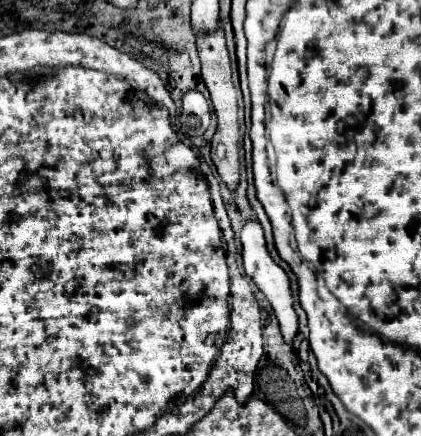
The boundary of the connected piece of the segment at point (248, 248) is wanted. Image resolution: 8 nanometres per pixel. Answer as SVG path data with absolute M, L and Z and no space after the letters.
M249 219L245 221L243 229L241 229L241 257L243 257L243 267L245 267L245 273L257 283L257 287L263 291L263 295L269 299L277 319L279 319L279 327L281 327L281 333L283 333L283 339L287 343L293 341L293 337L297 335L299 327L297 327L297 315L293 311L293 297L291 297L291 289L289 289L289 277L287 273L271 259L267 247L265 247L265 237L263 237L263 229L259 225L257 219Z

